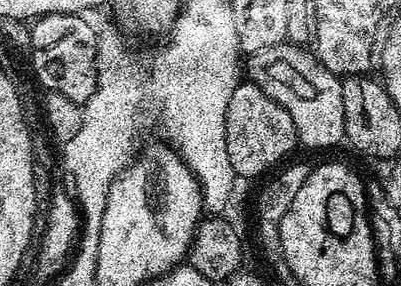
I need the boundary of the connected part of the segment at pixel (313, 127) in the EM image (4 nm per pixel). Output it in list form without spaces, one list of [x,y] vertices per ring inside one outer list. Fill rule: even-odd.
[[[284,41],[277,46],[265,48],[264,51],[259,51],[256,54],[250,55],[248,64],[246,63],[245,70],[249,73],[250,81],[257,84],[257,88],[261,88],[261,92],[265,92],[265,96],[269,96],[269,100],[277,100],[277,104],[281,104],[281,108],[285,108],[285,112],[289,112],[289,116],[293,116],[293,128],[295,129],[295,136],[300,147],[308,146],[311,150],[327,150],[330,146],[335,146],[338,142],[344,141],[343,133],[345,132],[345,100],[343,99],[343,84],[340,75],[329,72],[329,68],[325,68],[325,64],[321,64],[318,58],[310,49],[302,50],[302,45],[292,44],[290,41]]]

